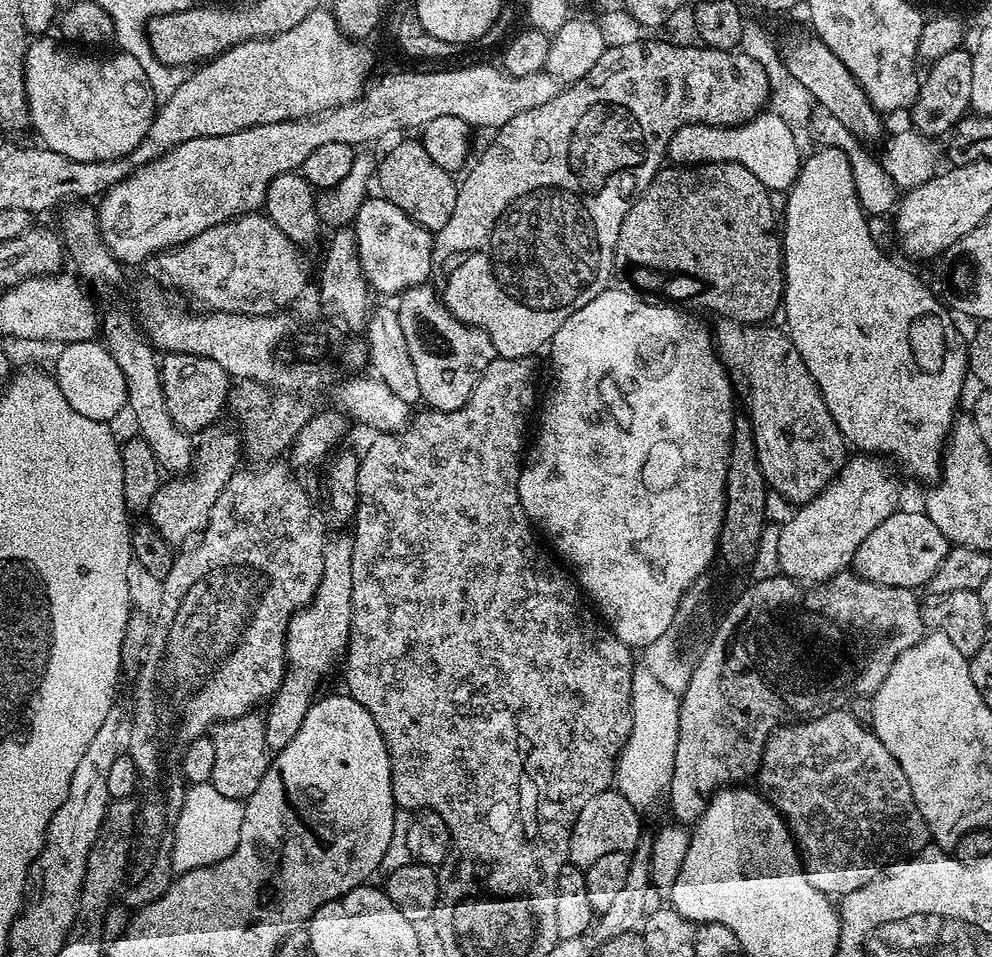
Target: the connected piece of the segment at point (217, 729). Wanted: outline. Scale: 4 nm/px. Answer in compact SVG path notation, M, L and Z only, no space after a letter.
M250 711L233 720L221 720L211 729L210 735L214 742L214 770L210 783L214 790L218 790L218 794L223 794L225 798L247 802L250 794L258 790L258 782L262 782L268 769L270 751L264 733L265 717L256 715L255 711Z

